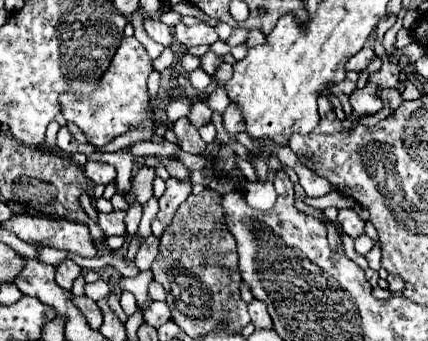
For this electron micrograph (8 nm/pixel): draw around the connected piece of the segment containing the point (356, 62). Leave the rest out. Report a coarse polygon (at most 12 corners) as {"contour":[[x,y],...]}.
{"contour":[[363,47],[353,55],[345,71],[363,71],[375,51],[371,47]]}

